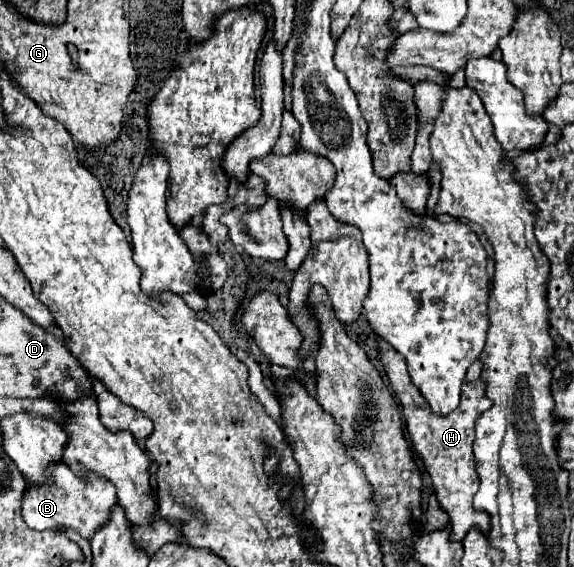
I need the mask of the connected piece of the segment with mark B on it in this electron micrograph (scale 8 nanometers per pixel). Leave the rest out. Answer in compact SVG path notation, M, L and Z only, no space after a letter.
M53 465L53 485L41 487L31 485L27 489L27 497L23 497L23 519L35 531L45 529L73 529L83 539L93 539L93 535L109 521L111 509L117 505L115 487L103 477L93 477L87 473L87 479L77 479L75 473L65 465Z

